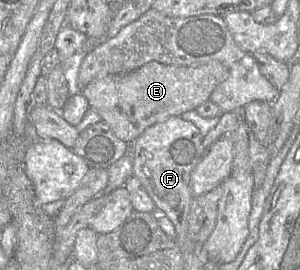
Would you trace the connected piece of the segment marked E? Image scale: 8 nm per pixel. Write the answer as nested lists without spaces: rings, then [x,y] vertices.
[[[217,60],[197,66],[173,66],[152,61],[129,73],[97,78],[87,84],[81,93],[88,100],[90,108],[93,108],[100,115],[113,133],[126,143],[131,143],[135,142],[148,127],[155,123],[171,116],[181,116],[207,102],[214,89],[227,77],[227,67]]]

